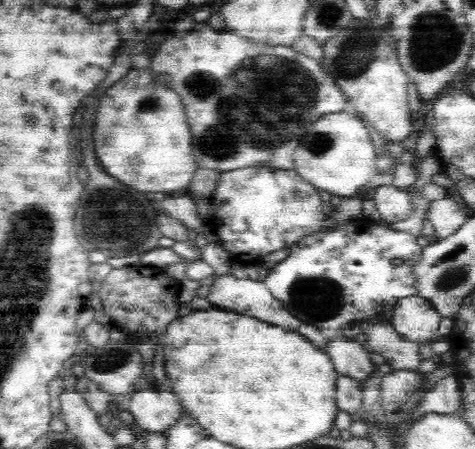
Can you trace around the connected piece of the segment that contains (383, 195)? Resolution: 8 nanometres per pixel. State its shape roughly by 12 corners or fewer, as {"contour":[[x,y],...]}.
{"contour":[[379,186],[371,200],[387,224],[408,218],[409,191]]}

